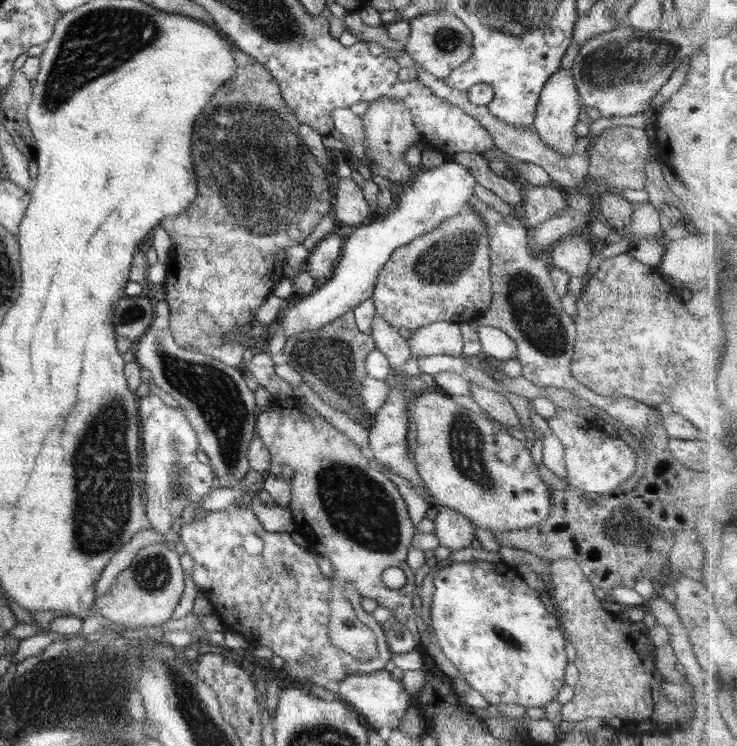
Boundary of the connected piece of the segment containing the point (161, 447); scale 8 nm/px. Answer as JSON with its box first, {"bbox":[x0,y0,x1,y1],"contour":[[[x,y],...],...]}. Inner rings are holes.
{"bbox":[138,394,217,535],"contour":[[[154,394],[138,399],[138,404],[145,454],[141,461],[146,470],[143,487],[145,512],[151,529],[166,535],[187,506],[199,502],[217,486],[215,472],[211,466],[198,460],[198,438],[182,411],[164,404]]]}

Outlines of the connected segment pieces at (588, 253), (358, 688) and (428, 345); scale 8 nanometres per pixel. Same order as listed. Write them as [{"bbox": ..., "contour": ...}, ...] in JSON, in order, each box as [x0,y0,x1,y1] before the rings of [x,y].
[{"bbox":[551,233,592,278],"contour":[[[582,233],[564,236],[551,249],[552,264],[560,270],[566,270],[571,277],[582,278],[588,272],[588,264],[592,258],[592,246],[587,236]]]},{"bbox":[337,670,410,729],"contour":[[[379,670],[370,674],[352,674],[338,684],[337,699],[351,706],[351,708],[362,716],[368,718],[368,724],[374,729],[389,726],[398,728],[400,720],[410,707],[410,696],[404,690],[402,683],[394,680],[391,672]]]},{"bbox":[407,322,463,357],"contour":[[[435,322],[412,331],[407,342],[413,357],[460,356],[463,352],[463,336],[459,323]]]}]

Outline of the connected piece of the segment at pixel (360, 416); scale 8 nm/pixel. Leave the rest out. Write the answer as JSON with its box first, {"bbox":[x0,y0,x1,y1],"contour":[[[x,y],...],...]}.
{"bbox":[273,311,375,430],"contour":[[[348,311],[330,324],[320,326],[318,330],[303,331],[302,334],[288,337],[282,352],[274,354],[273,360],[276,365],[293,366],[302,375],[303,382],[306,382],[327,406],[345,412],[351,420],[369,430],[374,415],[363,414],[360,390],[362,379],[368,375],[366,357],[375,348],[374,339],[358,329],[353,311]]]}

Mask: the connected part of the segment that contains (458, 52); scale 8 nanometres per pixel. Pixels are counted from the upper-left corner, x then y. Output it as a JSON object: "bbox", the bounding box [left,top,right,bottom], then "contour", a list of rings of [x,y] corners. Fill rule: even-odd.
{"bbox":[404,8,473,80],"contour":[[[440,8],[436,12],[420,14],[408,20],[410,35],[404,46],[405,52],[423,70],[430,72],[438,79],[444,80],[458,66],[466,63],[473,52],[473,34],[471,30],[454,13]]]}

